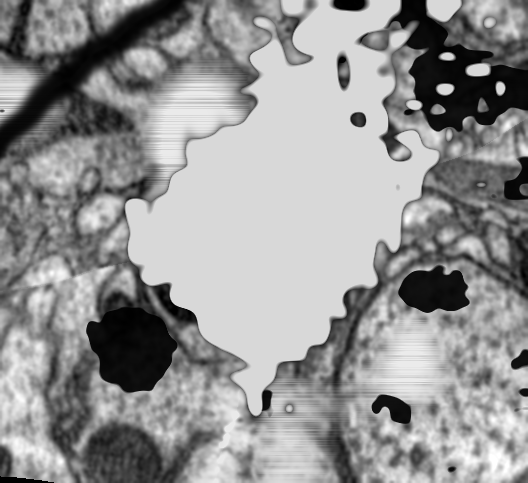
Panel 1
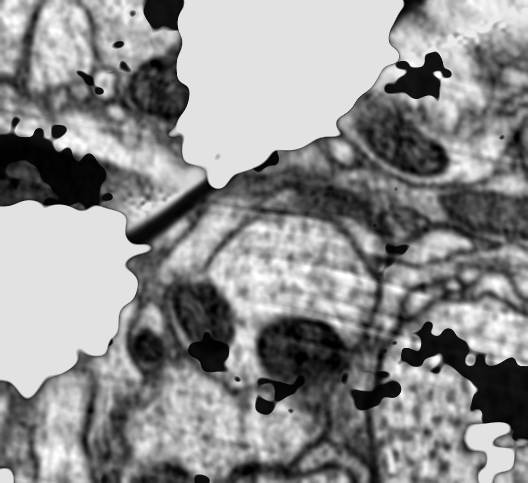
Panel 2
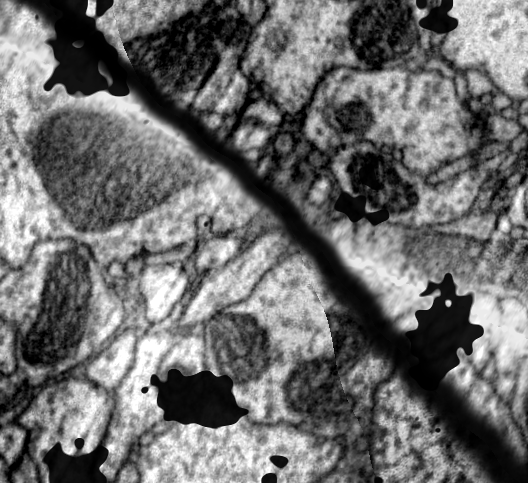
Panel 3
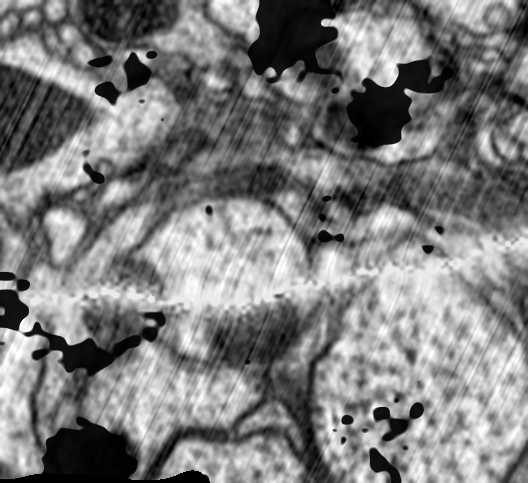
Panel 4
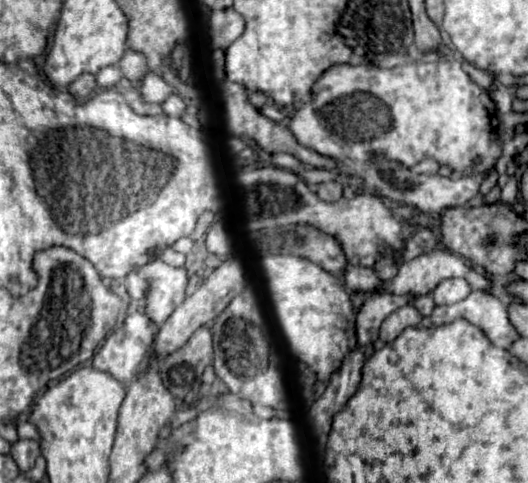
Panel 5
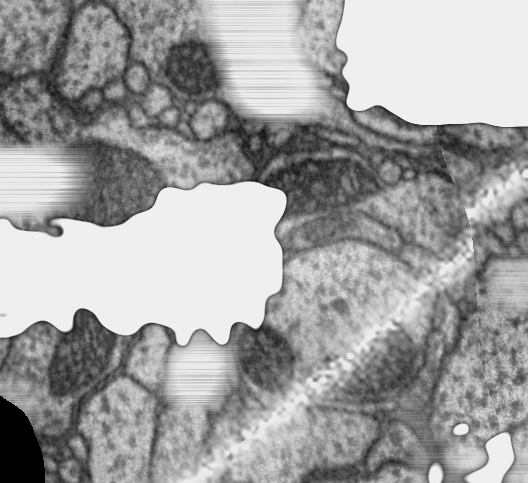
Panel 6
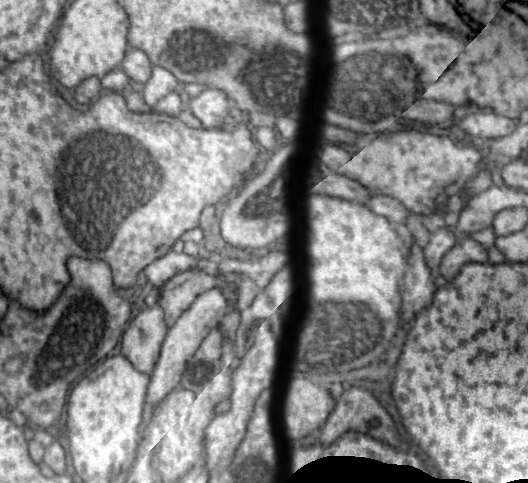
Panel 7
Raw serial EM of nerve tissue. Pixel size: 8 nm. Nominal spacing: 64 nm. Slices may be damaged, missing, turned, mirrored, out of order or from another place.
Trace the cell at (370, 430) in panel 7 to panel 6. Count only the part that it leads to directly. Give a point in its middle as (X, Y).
(400, 444)

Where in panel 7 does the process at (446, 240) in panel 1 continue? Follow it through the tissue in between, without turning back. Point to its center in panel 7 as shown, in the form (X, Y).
(510, 221)

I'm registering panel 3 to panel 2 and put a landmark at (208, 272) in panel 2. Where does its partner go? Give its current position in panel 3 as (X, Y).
(252, 298)

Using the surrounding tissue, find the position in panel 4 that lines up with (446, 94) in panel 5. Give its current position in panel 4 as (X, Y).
(407, 50)

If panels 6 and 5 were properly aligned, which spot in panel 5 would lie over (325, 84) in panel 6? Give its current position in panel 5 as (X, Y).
(263, 102)

